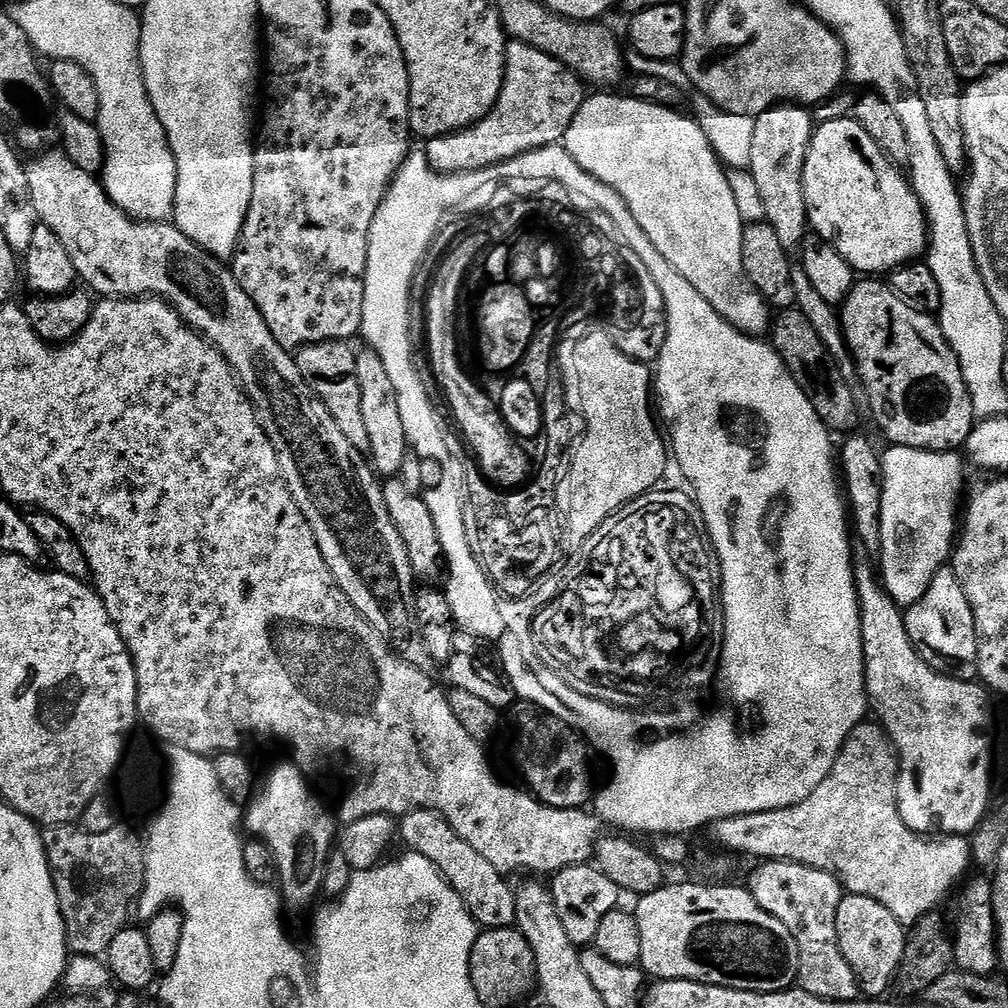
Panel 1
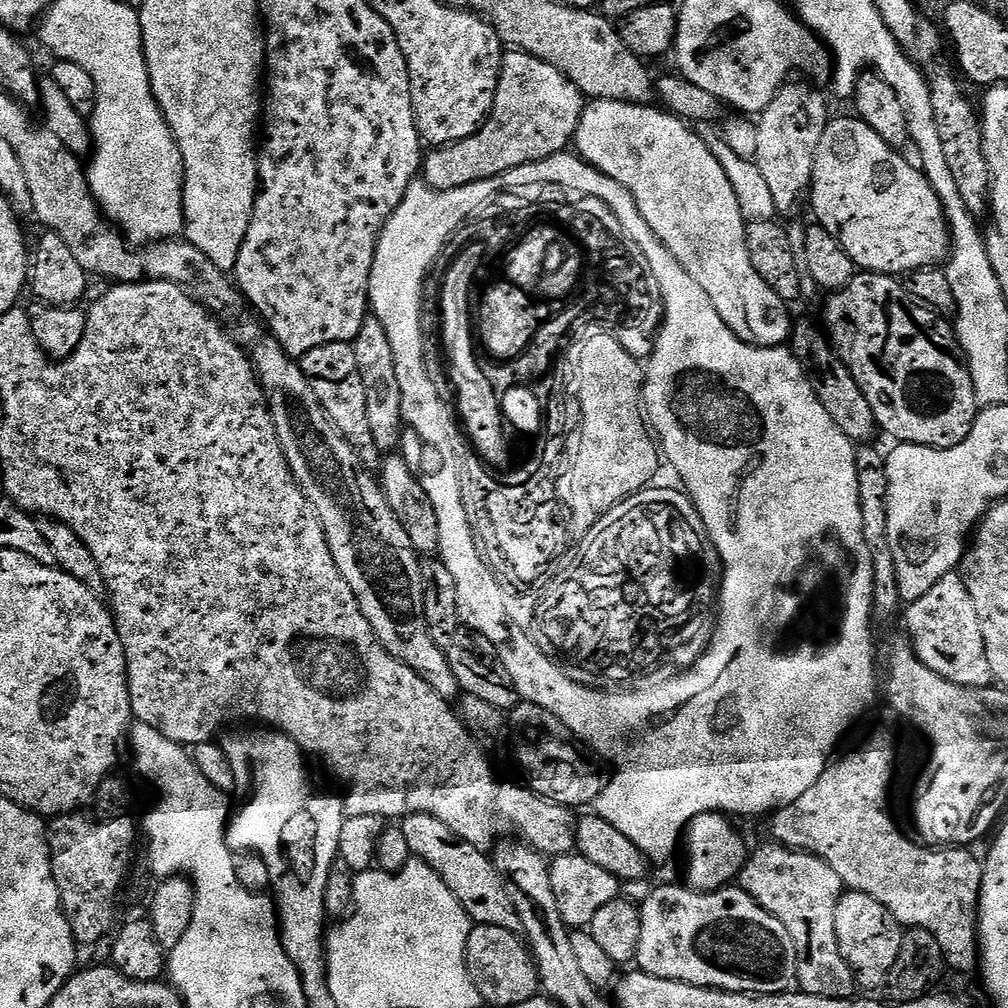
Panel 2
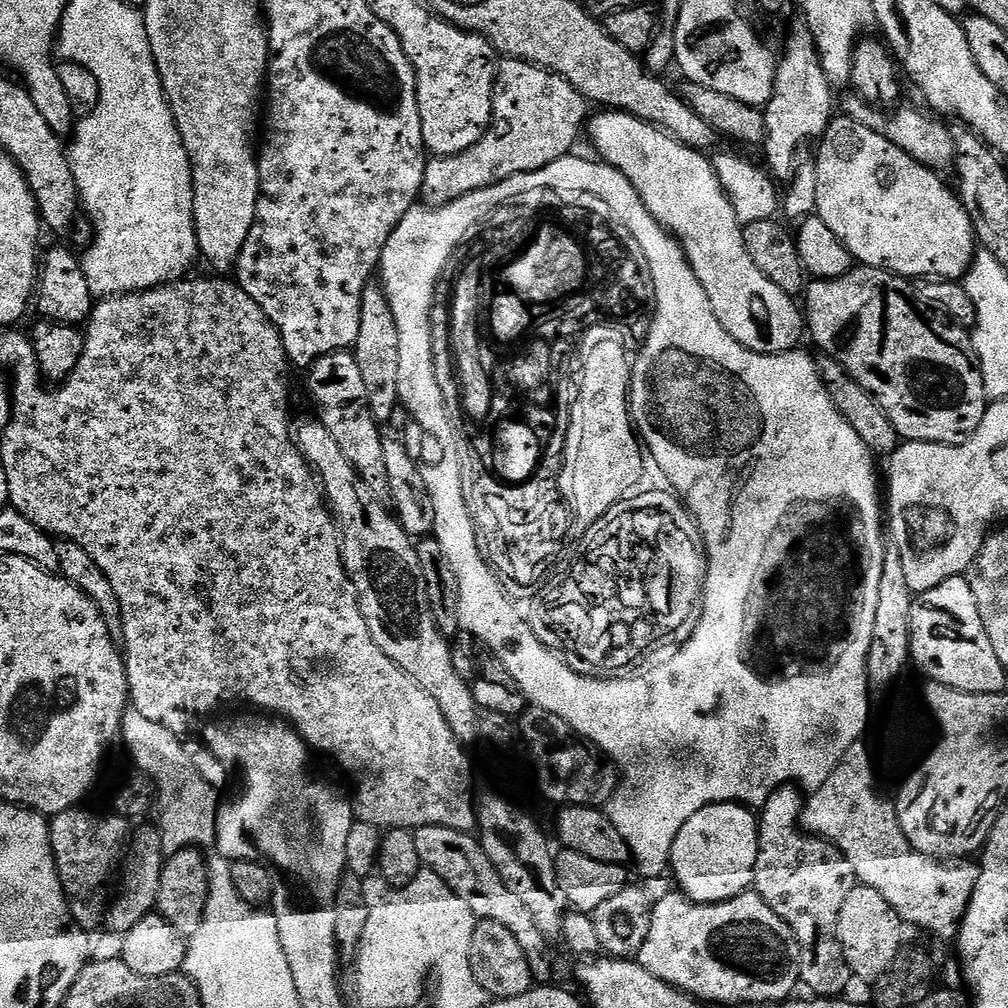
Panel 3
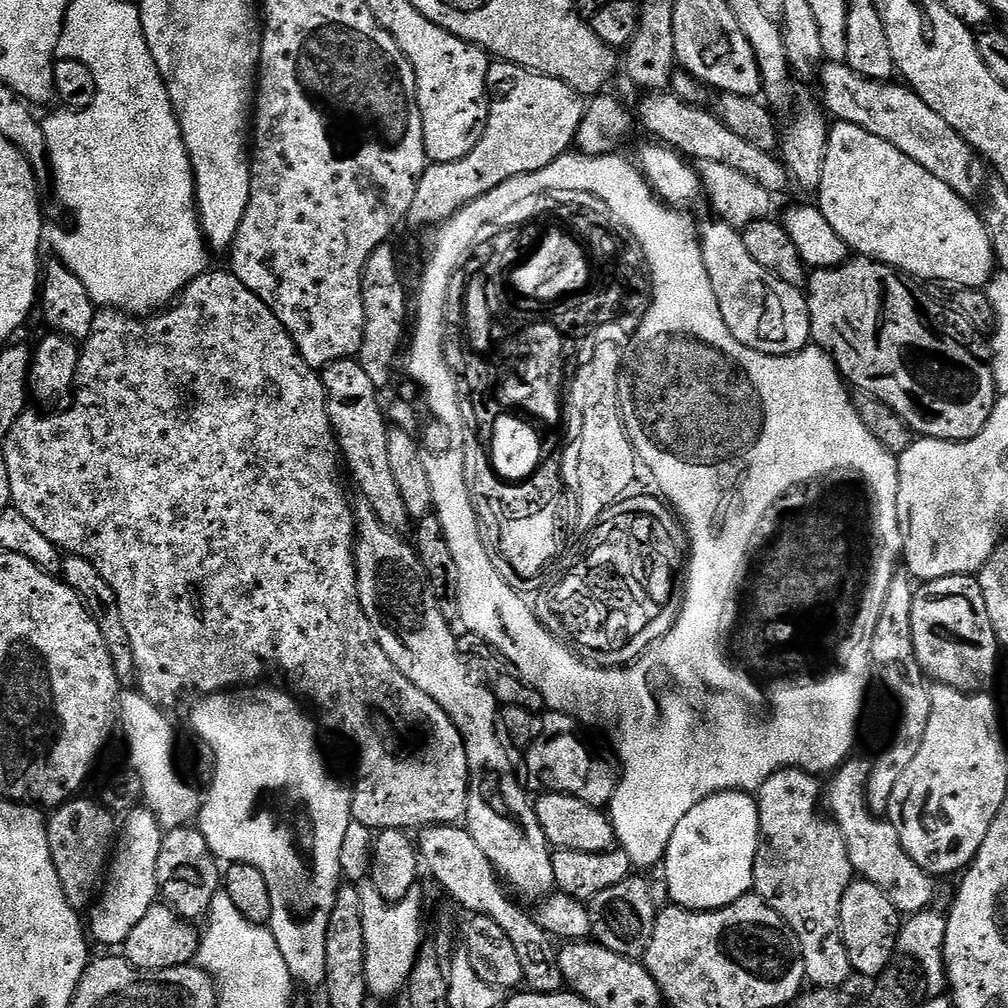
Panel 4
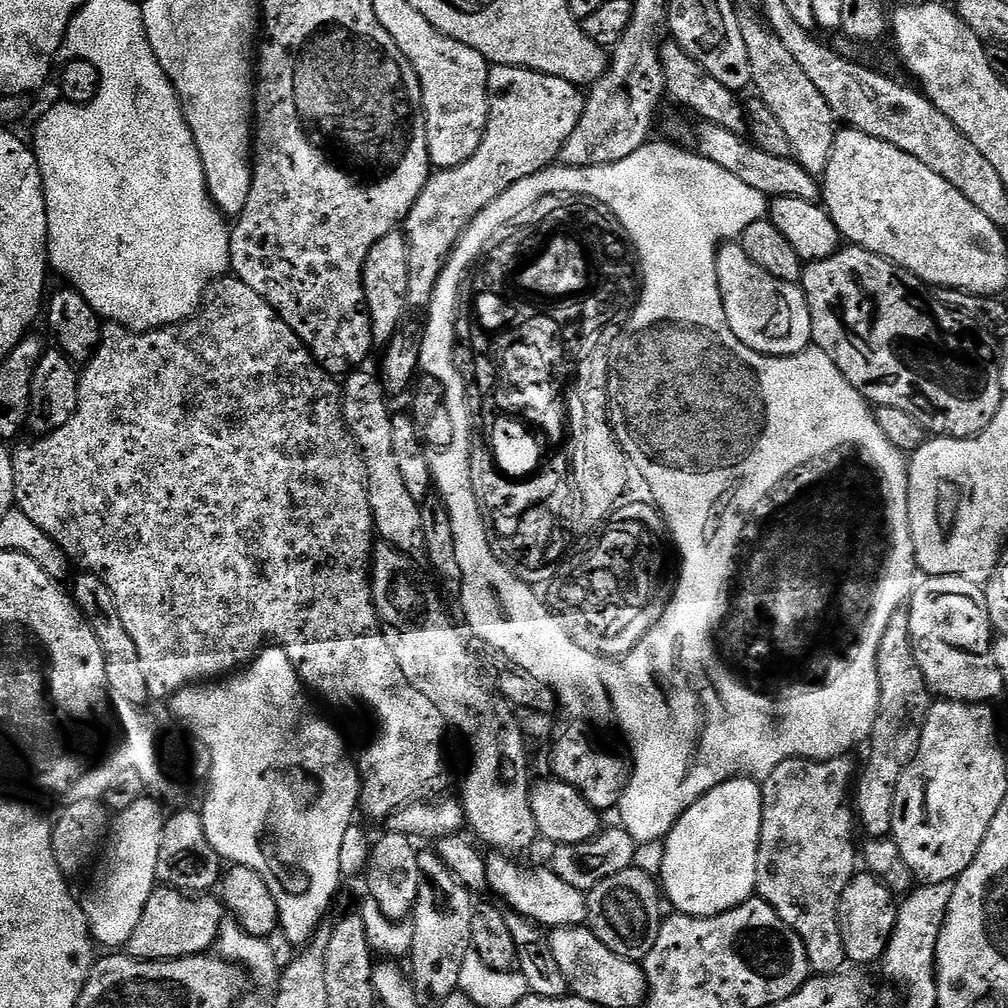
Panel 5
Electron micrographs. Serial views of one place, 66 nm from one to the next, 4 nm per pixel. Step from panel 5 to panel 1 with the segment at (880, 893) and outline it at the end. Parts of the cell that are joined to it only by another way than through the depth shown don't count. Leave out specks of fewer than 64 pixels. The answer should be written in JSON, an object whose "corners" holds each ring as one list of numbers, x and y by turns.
{"corners":[[848,894,838,906,836,929,840,953,846,958,850,970,854,970,861,993,868,998,883,997,883,992,893,987,896,971,902,962,908,941,904,925,874,898]]}

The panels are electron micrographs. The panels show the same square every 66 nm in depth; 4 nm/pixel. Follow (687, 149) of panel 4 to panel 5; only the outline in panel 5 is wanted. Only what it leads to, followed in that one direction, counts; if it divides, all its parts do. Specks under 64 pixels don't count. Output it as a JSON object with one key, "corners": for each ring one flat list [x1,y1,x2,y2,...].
{"corners":[[707,122,697,123,692,132,691,147,702,158,722,166,730,174,738,177,745,186,758,190,758,194,767,196,772,200,778,198,802,198,803,200,819,201,822,196,822,184,792,156,778,158,778,154,766,154,766,150,758,150,751,139,738,136,722,126,714,126]]}

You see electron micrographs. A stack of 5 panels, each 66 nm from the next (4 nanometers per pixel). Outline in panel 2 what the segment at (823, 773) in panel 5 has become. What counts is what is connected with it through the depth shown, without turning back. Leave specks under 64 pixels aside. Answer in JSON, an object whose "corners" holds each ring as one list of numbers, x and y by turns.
{"corners":[[767,842,749,855,738,877,739,887,757,900,794,938,796,947,796,983,799,991,811,996,851,1000,857,995,856,977,838,946,834,914,846,887,842,878,822,858,811,852,798,852,775,842]]}

